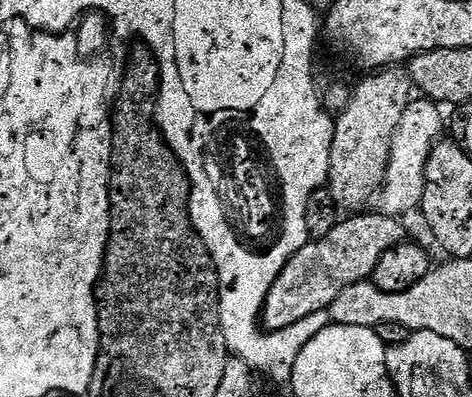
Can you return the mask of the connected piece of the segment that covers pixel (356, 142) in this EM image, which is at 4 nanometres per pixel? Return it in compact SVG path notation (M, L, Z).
M394 65L376 73L369 73L365 80L356 88L352 88L349 103L336 116L333 125L333 140L331 141L331 165L329 166L329 181L327 190L336 201L338 208L345 213L357 213L369 202L374 202L383 180L388 176L387 165L389 155L392 153L393 135L397 132L397 126L403 119L403 113L409 107L411 96L415 88L408 70Z

